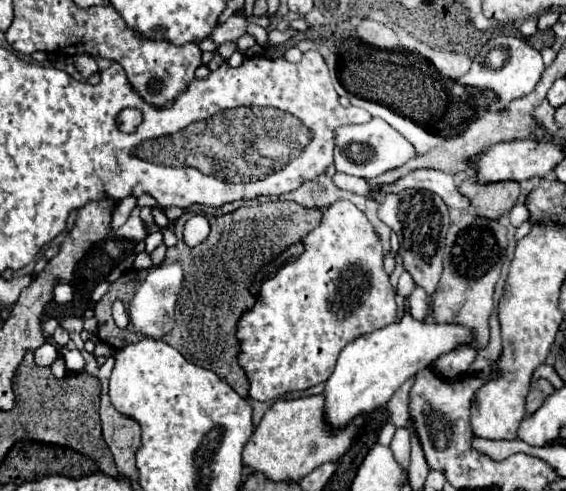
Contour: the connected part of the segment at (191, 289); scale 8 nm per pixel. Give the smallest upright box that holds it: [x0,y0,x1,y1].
[163,200,321,398]

